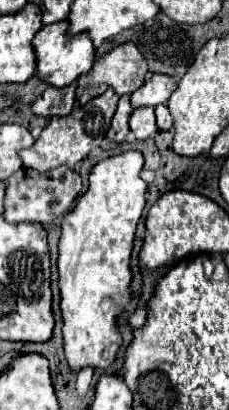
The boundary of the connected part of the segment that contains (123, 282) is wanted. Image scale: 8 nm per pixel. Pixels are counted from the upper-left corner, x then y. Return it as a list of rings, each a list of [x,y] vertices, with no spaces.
[[[127,151],[99,161],[89,173],[89,189],[73,211],[63,217],[59,241],[59,287],[65,335],[65,357],[73,371],[91,365],[107,369],[121,347],[115,325],[123,305],[129,303],[131,251],[135,227],[145,207],[147,185],[139,177],[143,155]]]

